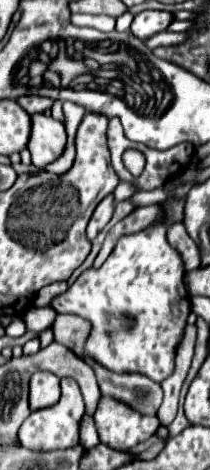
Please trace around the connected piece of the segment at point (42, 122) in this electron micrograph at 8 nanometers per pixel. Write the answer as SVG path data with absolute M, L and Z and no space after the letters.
M32 115L32 135L28 151L32 153L32 165L44 169L58 159L66 149L66 129L60 121L48 115Z

